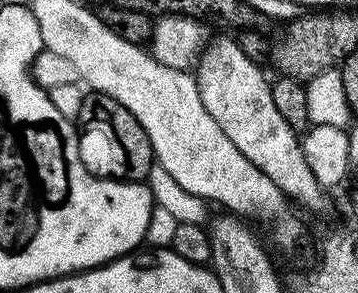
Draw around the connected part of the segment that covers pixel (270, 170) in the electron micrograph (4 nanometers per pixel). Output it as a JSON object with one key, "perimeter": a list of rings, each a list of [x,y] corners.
{"perimeter":[[[236,39],[217,40],[206,43],[200,60],[195,65],[195,79],[199,98],[203,102],[203,110],[219,122],[219,130],[231,138],[231,143],[290,201],[293,200],[301,208],[309,212],[325,212],[329,208],[330,193],[311,174],[311,166],[307,166],[307,158],[301,149],[298,133],[287,126],[286,120],[279,115],[275,101],[271,98],[270,81],[265,80],[262,65],[251,62],[243,54]]]}

